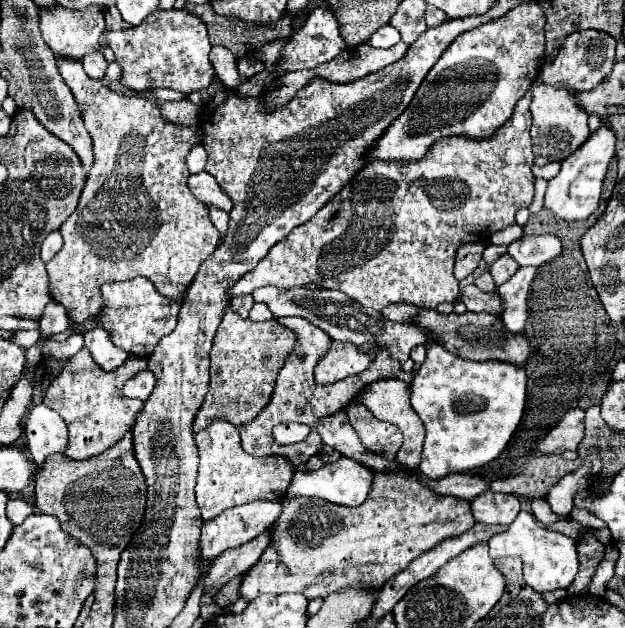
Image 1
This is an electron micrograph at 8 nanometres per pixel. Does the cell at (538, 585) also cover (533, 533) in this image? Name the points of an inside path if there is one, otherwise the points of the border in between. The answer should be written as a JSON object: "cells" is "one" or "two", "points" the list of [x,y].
{"cells":"one","points":[[537,559]]}

